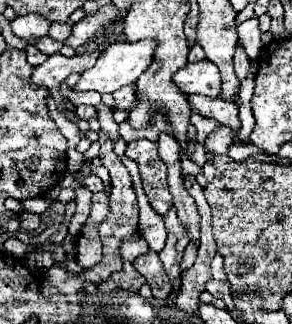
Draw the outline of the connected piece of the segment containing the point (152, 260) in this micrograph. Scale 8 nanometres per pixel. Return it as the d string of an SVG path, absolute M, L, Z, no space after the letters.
M147 252L143 256L137 256L135 268L145 276L145 280L151 286L155 298L163 300L163 298L167 298L171 294L173 286L169 282L169 276L163 270L163 264L161 264L157 252Z

